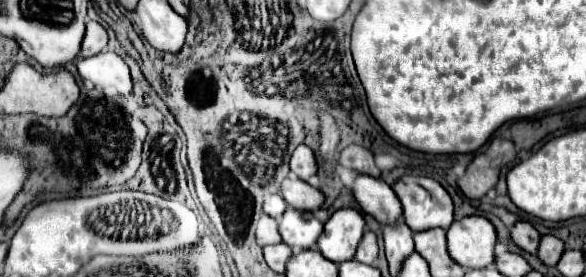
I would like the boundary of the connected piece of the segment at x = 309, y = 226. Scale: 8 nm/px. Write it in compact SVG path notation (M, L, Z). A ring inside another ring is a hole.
M287 207L285 215L279 221L279 233L293 251L301 251L309 247L317 249L317 239L321 231L323 231L323 223L315 219L313 213L295 211L293 207Z

